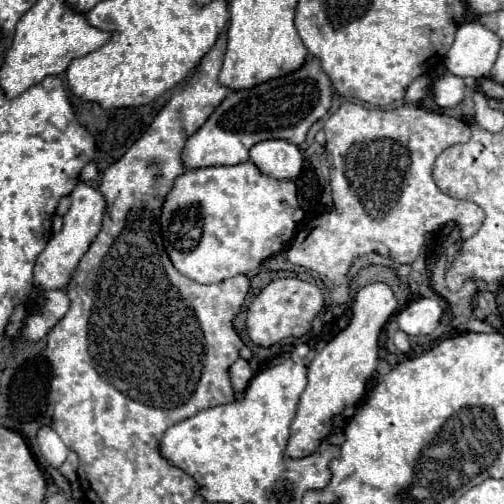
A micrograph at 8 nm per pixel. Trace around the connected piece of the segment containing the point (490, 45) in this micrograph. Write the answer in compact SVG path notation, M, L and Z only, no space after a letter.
M467 22L461 24L455 32L455 42L449 48L449 52L445 54L445 68L459 78L487 78L495 60L497 60L497 52L499 52L499 38L489 32L487 28L483 28L479 22Z

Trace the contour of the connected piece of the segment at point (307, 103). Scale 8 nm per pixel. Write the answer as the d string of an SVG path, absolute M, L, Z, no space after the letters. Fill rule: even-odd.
M309 58L297 72L269 80L251 90L229 92L227 98L215 108L209 120L193 132L185 148L181 150L181 160L185 168L205 168L205 166L233 166L247 160L251 144L259 140L285 138L293 144L305 140L307 130L327 114L331 106L333 86L329 76L321 70L317 58Z

